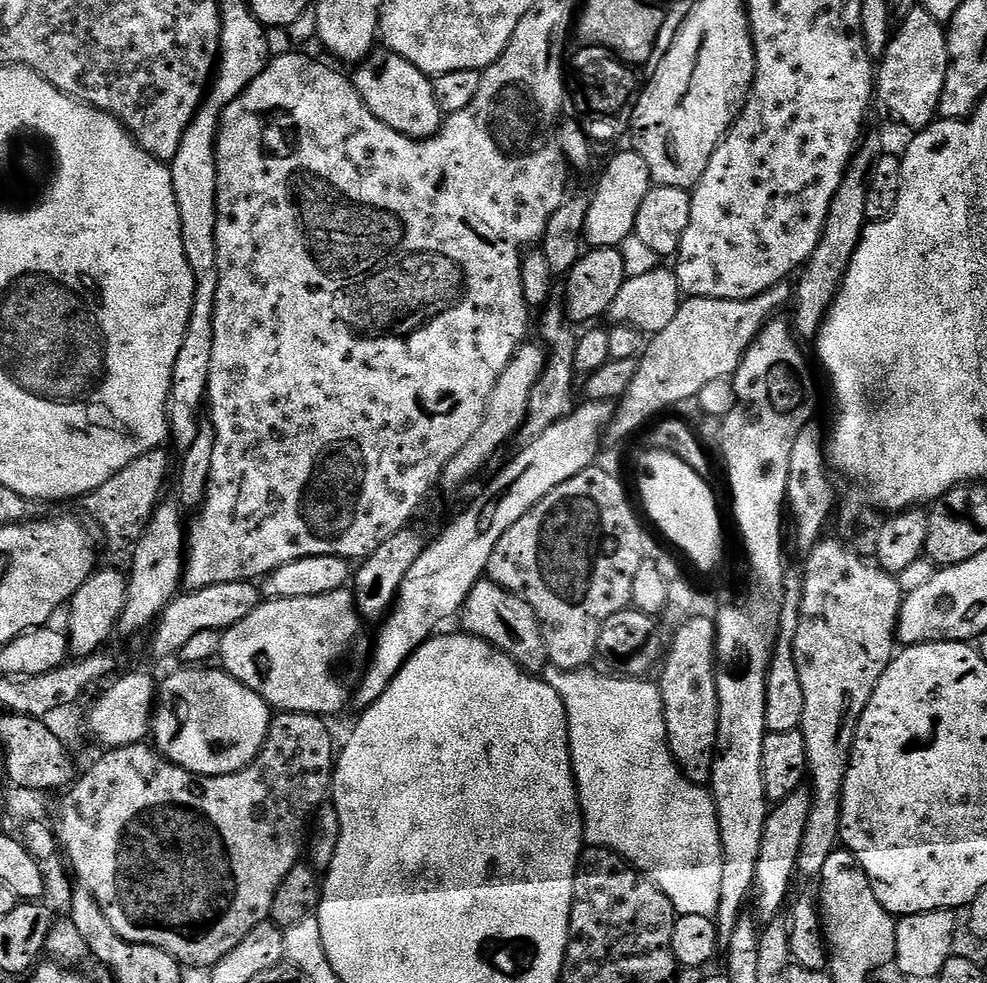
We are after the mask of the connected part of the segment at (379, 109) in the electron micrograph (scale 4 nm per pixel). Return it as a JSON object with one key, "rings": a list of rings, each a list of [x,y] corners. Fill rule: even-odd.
{"rings":[[[387,50],[373,51],[360,66],[354,75],[354,83],[374,118],[386,122],[390,130],[398,130],[398,134],[409,136],[412,140],[429,140],[439,130],[442,113],[434,98],[432,80],[418,70],[418,66]]]}

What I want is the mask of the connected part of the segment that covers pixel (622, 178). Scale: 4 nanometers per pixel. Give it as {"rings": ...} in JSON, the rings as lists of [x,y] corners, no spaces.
{"rings":[[[634,150],[620,152],[604,168],[604,174],[596,186],[596,193],[591,193],[590,210],[586,210],[586,226],[584,227],[584,239],[592,248],[619,248],[627,236],[633,235],[638,222],[638,210],[645,200],[646,194],[654,187],[650,168],[646,162]]]}

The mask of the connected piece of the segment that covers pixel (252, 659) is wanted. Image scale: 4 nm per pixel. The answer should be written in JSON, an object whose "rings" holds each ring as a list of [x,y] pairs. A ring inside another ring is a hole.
{"rings":[[[347,587],[330,594],[318,594],[318,598],[268,598],[221,635],[218,660],[223,671],[258,693],[269,709],[329,718],[338,715],[347,704],[351,705],[356,695],[362,665],[370,652],[370,636],[364,633],[363,626],[355,595]]]}

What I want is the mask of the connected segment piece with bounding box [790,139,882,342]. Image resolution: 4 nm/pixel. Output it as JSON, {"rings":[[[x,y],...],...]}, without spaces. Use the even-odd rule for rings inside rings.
{"rings":[[[865,139],[859,145],[858,151],[848,164],[848,169],[844,171],[844,180],[838,186],[828,207],[826,222],[820,232],[818,246],[814,250],[814,254],[810,254],[808,261],[799,269],[800,281],[795,281],[794,284],[796,313],[790,316],[790,323],[795,335],[801,341],[815,341],[822,322],[834,302],[836,291],[844,281],[850,258],[854,258],[854,250],[858,248],[858,242],[864,233],[868,179],[872,173],[872,167],[876,164],[877,156],[882,152],[878,141],[867,140]]]}

